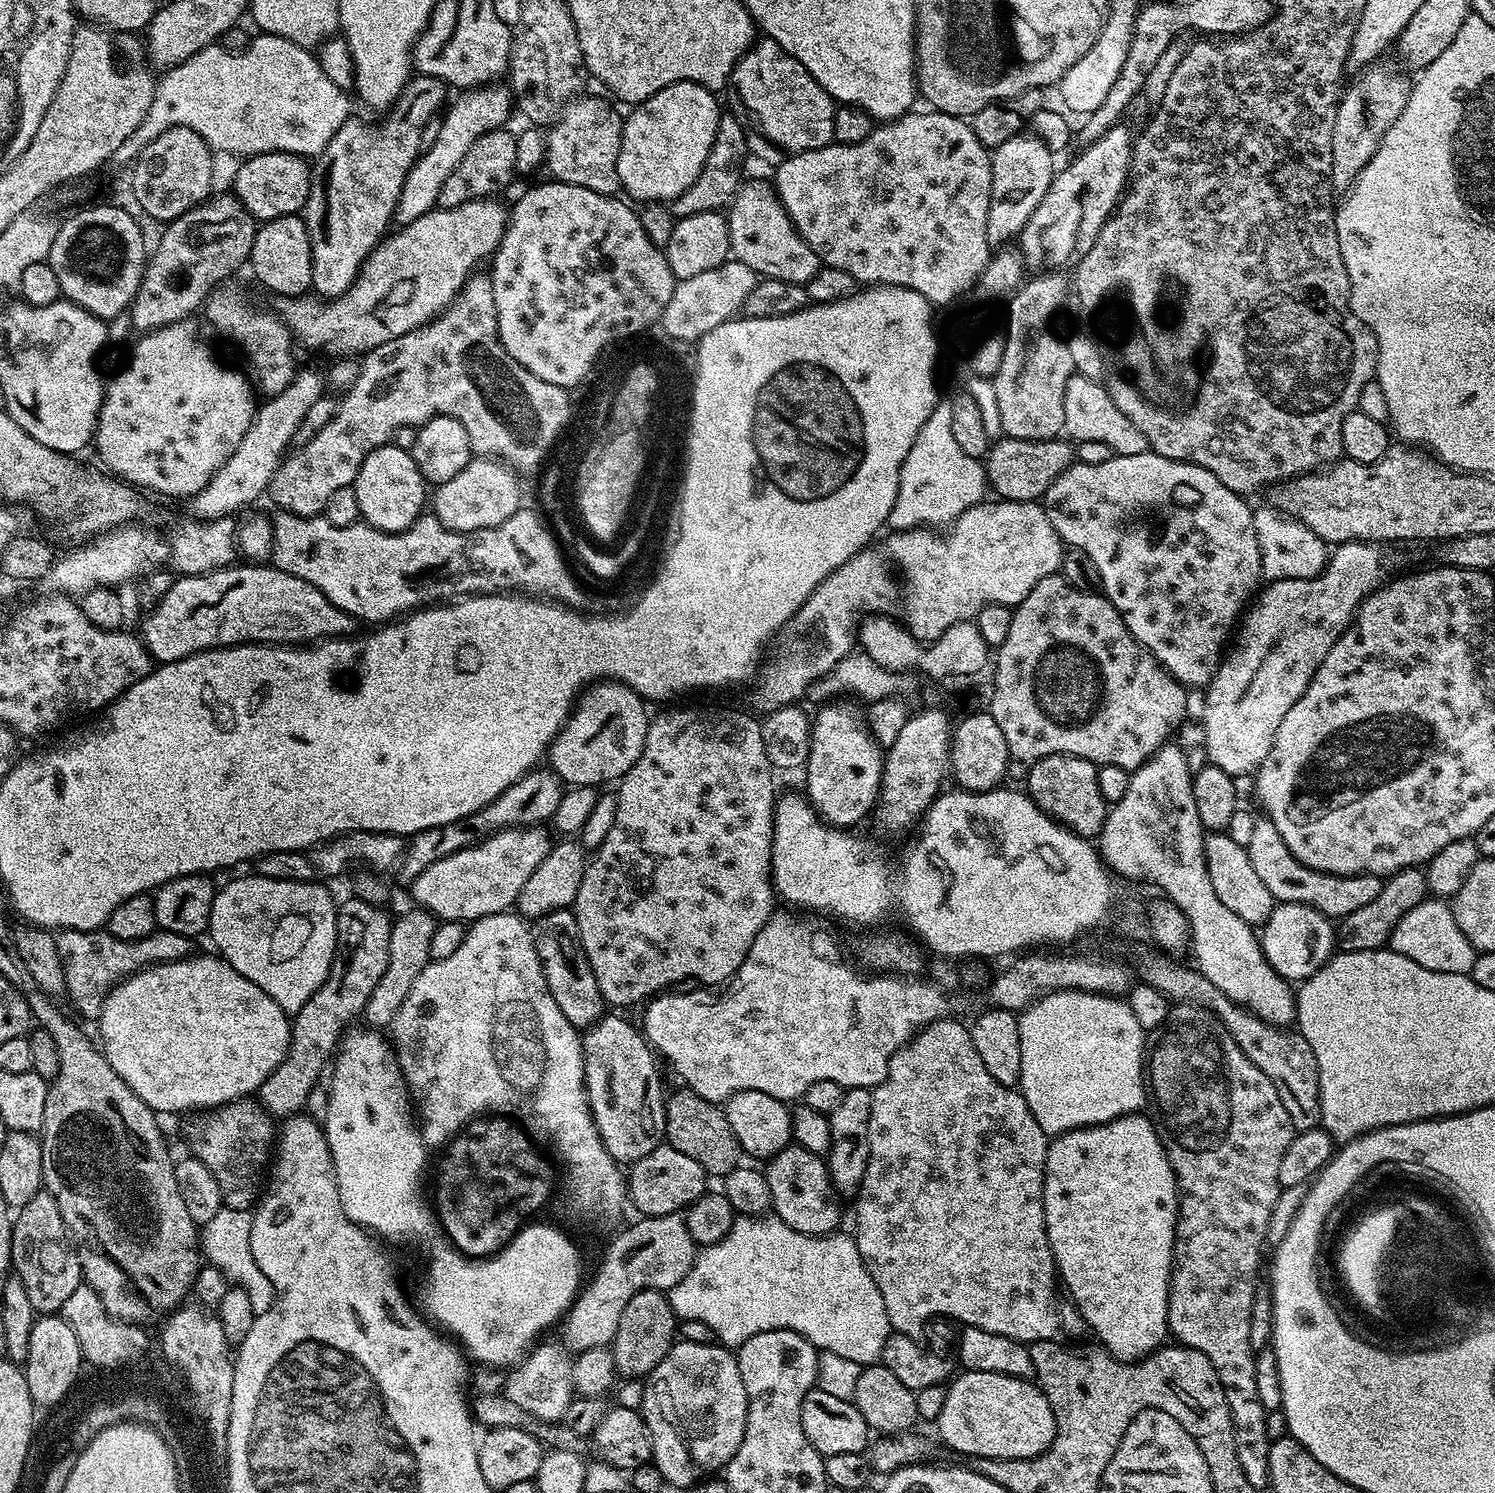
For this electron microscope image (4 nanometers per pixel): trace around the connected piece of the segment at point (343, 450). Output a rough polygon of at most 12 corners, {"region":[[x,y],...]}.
{"region":[[492,277],[363,353],[268,484],[319,516],[398,426],[462,422],[521,473],[573,415],[510,358]]}

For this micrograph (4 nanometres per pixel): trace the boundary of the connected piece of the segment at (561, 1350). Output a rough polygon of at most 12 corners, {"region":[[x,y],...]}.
{"region":[[535,1345],[507,1373],[504,1398],[546,1422],[575,1395],[571,1353]]}

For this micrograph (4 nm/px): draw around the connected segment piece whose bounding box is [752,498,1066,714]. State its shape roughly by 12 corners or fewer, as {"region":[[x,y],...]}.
{"region":[[1036,502],[891,533],[831,572],[758,669],[760,714],[853,655],[865,614],[921,642],[1015,606],[1066,545]]}

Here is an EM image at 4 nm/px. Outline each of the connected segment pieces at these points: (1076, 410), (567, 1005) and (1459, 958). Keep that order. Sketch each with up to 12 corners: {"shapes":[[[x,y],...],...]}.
{"shapes":[[[1101,381],[1066,382],[1064,432],[1118,456],[1149,451]],[[575,913],[540,916],[532,941],[551,997],[577,1030],[605,1002]],[[1429,898],[1394,926],[1393,952],[1442,974],[1478,955],[1451,903]]]}

